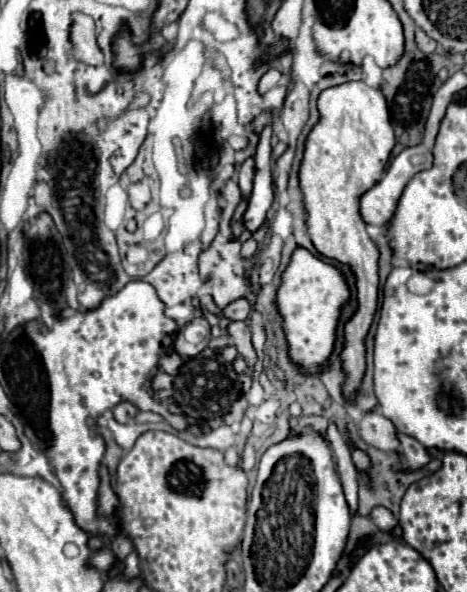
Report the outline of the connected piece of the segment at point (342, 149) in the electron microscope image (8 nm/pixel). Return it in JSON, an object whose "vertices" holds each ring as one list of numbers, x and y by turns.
{"vertices":[[345,82,323,90,317,108,321,118,305,142,299,180,307,210,307,232,313,246,319,254,345,262,355,276,357,310,345,322,345,346,339,356,345,372,341,392,347,404,355,404,365,376,365,336,377,310,379,288,379,250,365,230,367,226,359,214,359,198,381,180,395,136,381,90,369,88,365,82]]}

